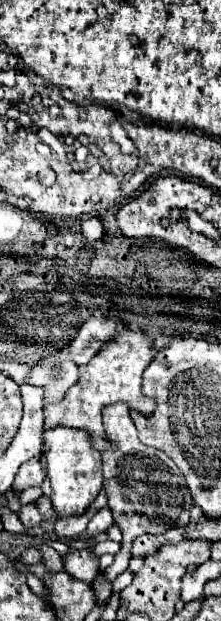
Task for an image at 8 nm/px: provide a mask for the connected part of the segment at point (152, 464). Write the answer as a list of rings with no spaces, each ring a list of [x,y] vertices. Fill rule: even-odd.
[[[110,403],[102,411],[104,435],[112,445],[108,451],[102,451],[104,489],[108,493],[108,507],[114,513],[114,523],[122,531],[122,549],[118,551],[114,563],[104,571],[110,581],[126,571],[132,559],[130,547],[136,537],[144,533],[158,535],[170,527],[184,527],[190,521],[190,491],[186,491],[182,473],[166,453],[148,447],[138,439],[128,411],[126,403]],[[152,493],[158,493],[158,499],[150,499]]]

